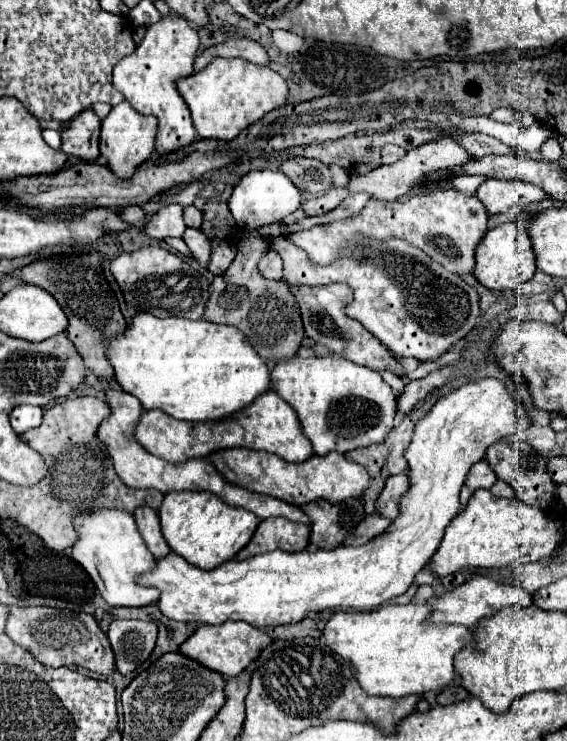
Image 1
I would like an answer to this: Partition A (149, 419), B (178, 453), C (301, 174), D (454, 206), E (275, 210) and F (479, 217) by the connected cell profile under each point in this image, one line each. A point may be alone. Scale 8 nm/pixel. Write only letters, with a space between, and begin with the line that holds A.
A B
C
D F
E

